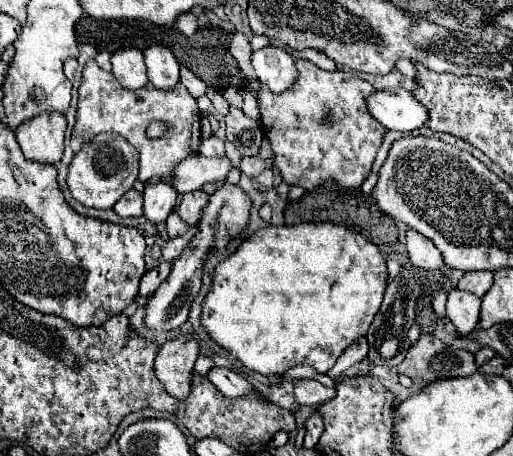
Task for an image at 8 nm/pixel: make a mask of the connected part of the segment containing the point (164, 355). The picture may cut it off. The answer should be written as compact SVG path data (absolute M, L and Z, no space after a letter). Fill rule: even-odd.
M178 336L158 350L154 372L170 396L178 400L188 398L196 358L198 344L190 336Z

